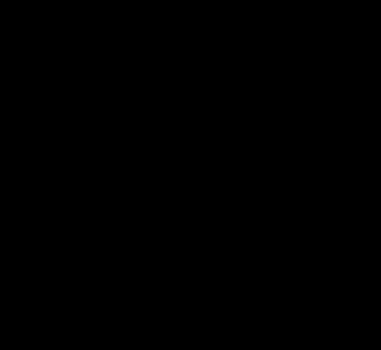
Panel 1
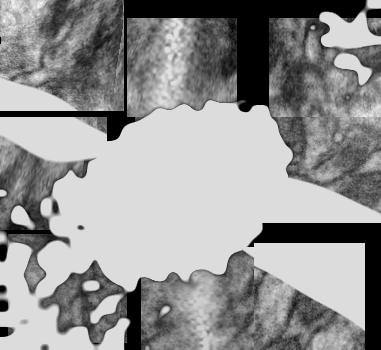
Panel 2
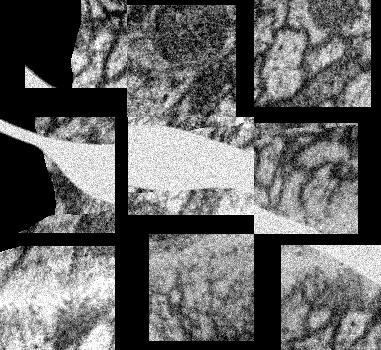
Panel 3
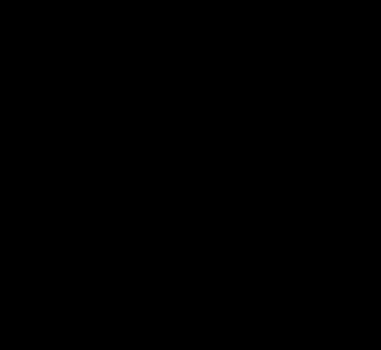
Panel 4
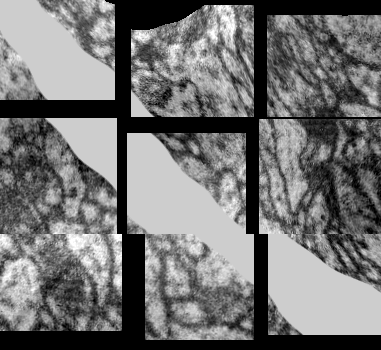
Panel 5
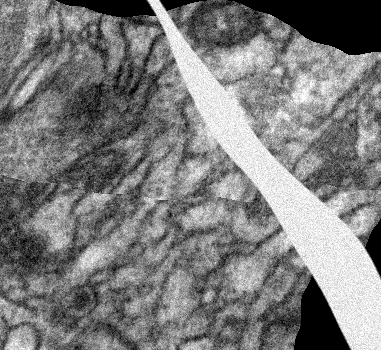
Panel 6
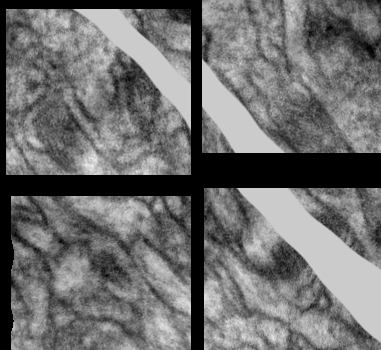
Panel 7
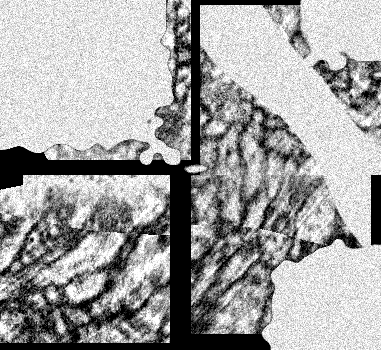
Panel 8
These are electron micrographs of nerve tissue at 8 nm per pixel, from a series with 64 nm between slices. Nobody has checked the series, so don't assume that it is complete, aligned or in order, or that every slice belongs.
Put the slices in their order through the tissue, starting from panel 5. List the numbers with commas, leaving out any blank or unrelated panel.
5, 2, 8, 7, 6, 3

